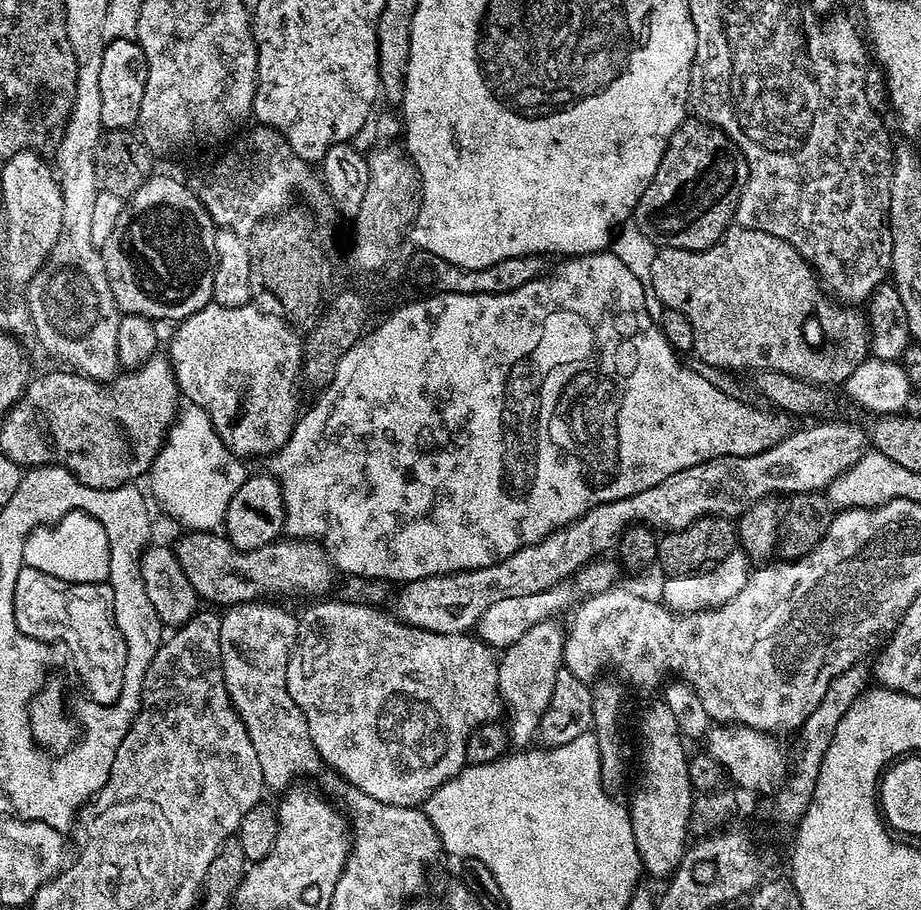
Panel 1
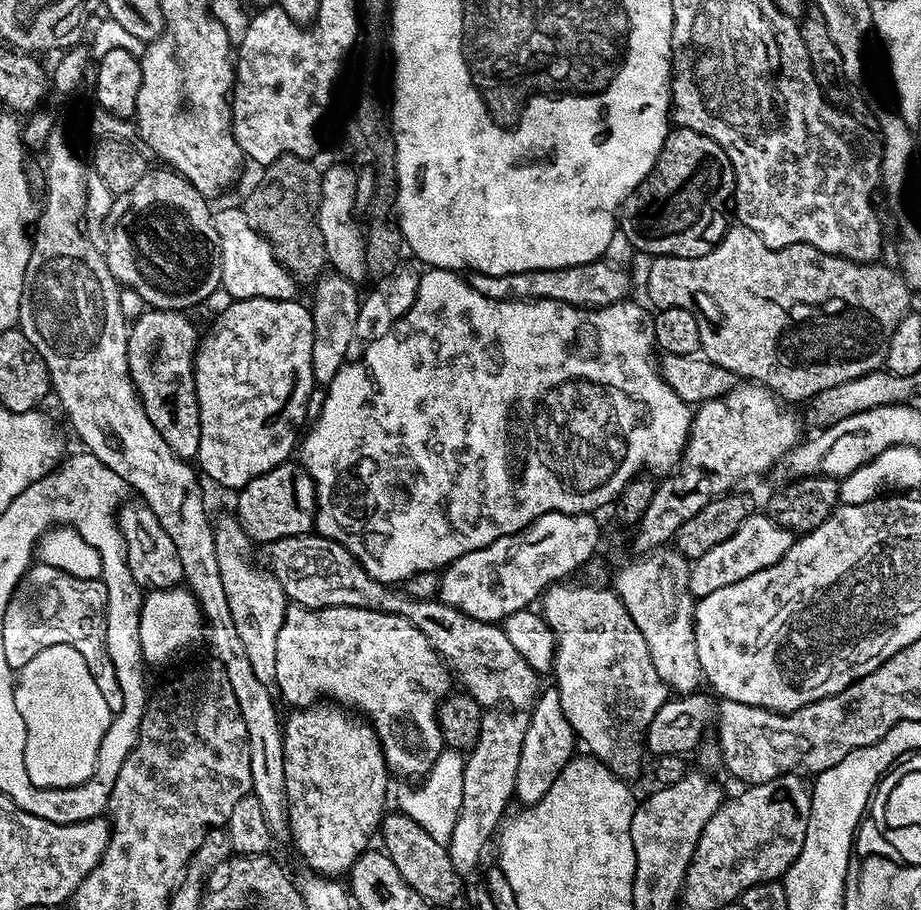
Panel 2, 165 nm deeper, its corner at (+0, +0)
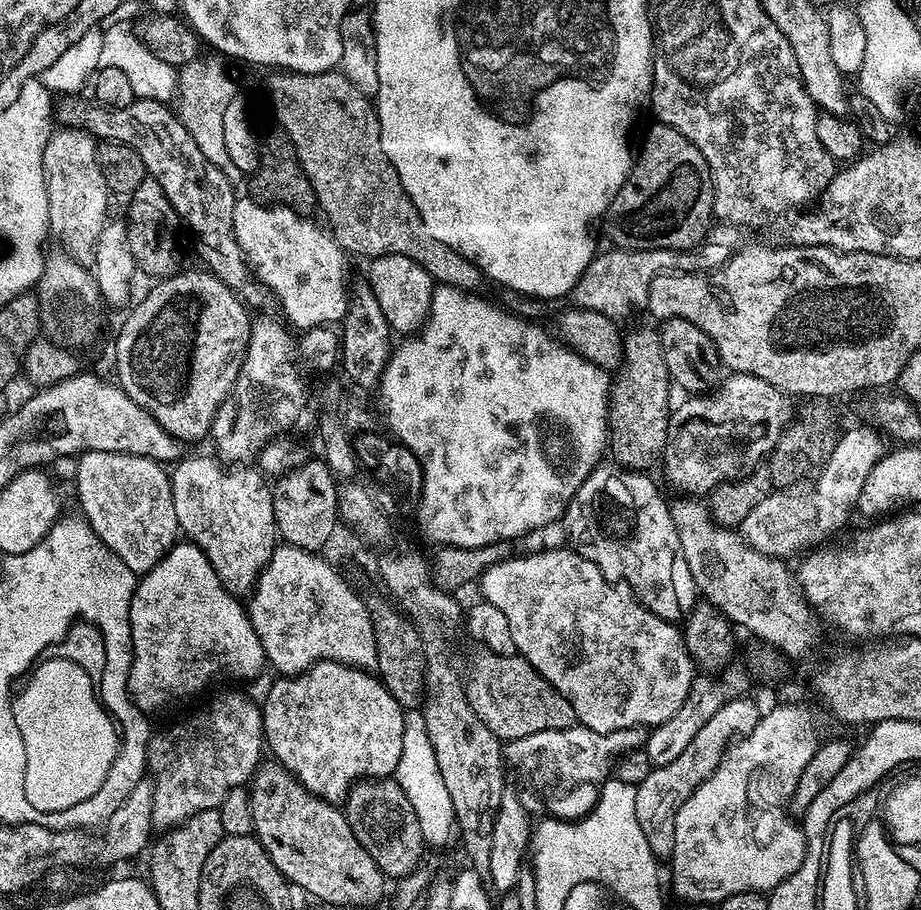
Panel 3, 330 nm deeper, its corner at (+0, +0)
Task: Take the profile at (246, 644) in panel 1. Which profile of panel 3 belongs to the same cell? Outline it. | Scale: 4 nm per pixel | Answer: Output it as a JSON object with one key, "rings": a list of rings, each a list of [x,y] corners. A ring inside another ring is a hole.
{"rings":[[[192,456],[189,460],[181,459],[171,469],[174,514],[178,518],[180,532],[188,535],[185,537],[191,543],[198,545],[202,554],[206,554],[210,566],[214,566],[224,589],[237,598],[244,598],[255,589],[260,573],[267,567],[272,553],[278,547],[272,489],[269,481],[259,471],[251,472],[248,469],[251,467],[248,466],[241,467],[239,470],[226,470],[219,459],[209,456]]]}

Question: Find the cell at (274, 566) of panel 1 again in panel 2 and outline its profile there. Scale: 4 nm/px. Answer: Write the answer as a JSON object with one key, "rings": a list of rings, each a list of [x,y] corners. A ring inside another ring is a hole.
{"rings":[[[319,534],[278,538],[267,545],[267,571],[280,583],[285,597],[301,608],[361,608],[401,616],[410,621],[434,646],[436,653],[448,665],[451,675],[460,679],[459,687],[473,696],[480,707],[496,710],[507,706],[512,710],[524,710],[538,695],[538,673],[514,650],[499,623],[475,620],[454,606],[446,606],[439,598],[419,600],[410,598],[399,587],[378,582],[338,542]]]}

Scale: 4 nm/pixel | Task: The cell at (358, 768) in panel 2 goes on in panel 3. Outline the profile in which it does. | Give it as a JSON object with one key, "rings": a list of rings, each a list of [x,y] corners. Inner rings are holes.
{"rings":[[[323,660],[299,676],[276,678],[268,697],[262,700],[264,742],[273,752],[275,763],[284,767],[300,785],[328,804],[339,805],[347,801],[353,784],[369,778],[388,778],[402,758],[402,734],[405,709],[386,690],[375,675],[367,671]]]}

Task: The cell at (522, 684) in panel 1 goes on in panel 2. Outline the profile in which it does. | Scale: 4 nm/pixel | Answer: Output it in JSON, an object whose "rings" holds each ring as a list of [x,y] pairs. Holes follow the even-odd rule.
{"rings":[[[524,710],[485,711],[478,742],[467,753],[462,774],[462,806],[446,845],[452,871],[461,878],[468,878],[476,867],[481,867],[480,855],[491,840],[493,843],[509,811],[508,799],[513,799],[516,790],[518,758],[526,736],[528,717],[529,713]]]}

